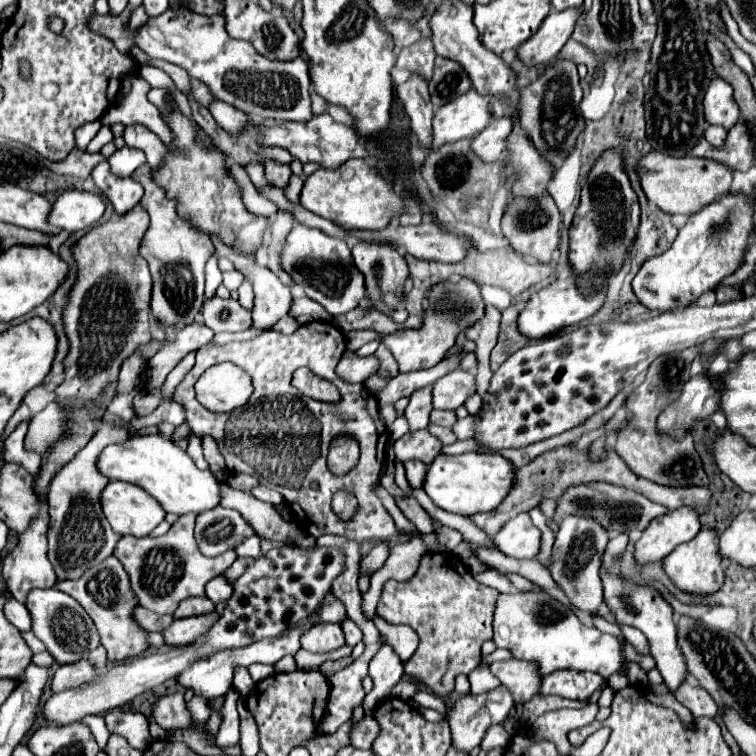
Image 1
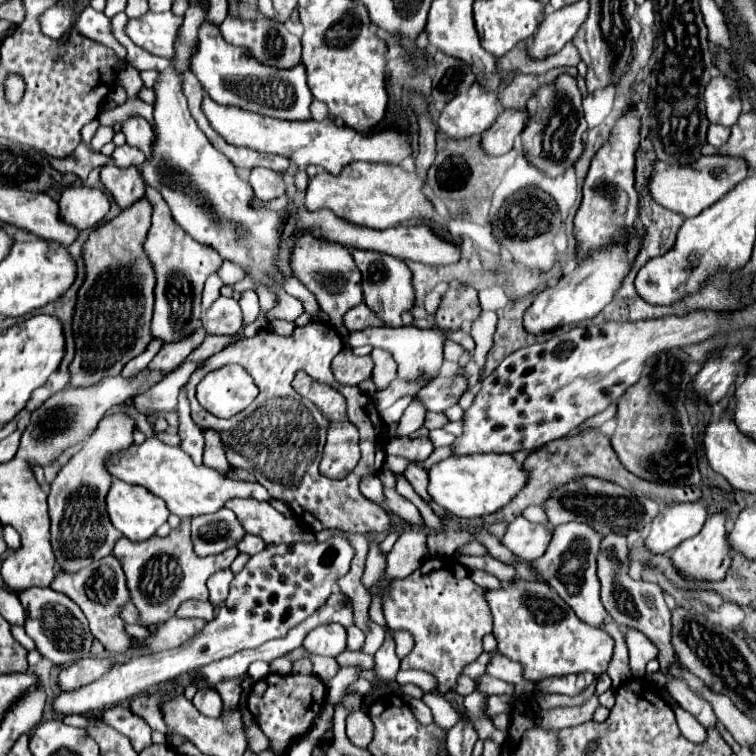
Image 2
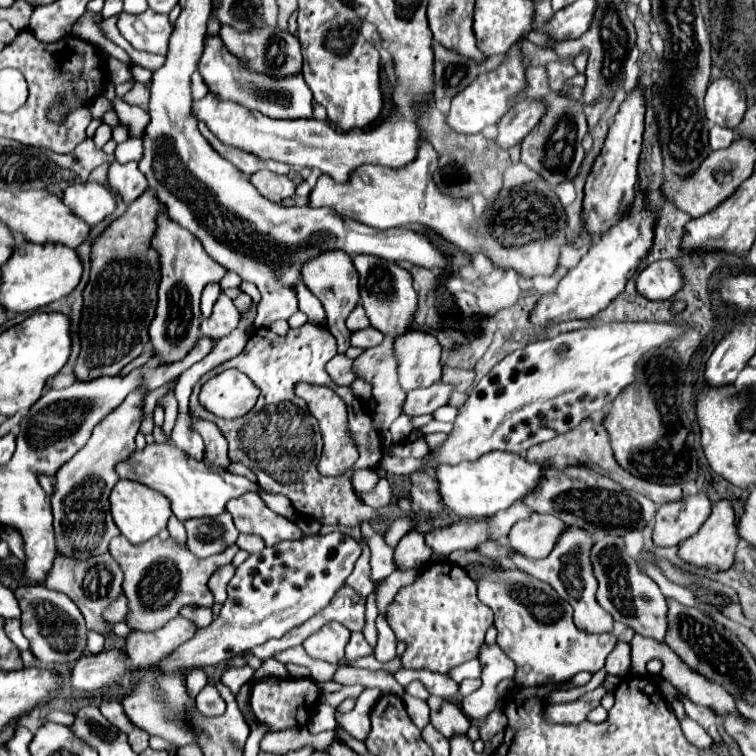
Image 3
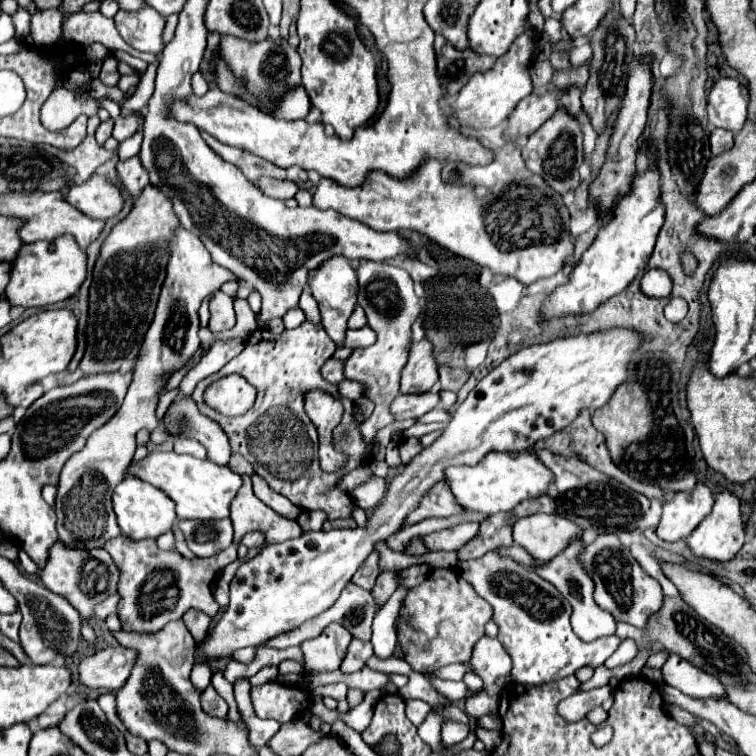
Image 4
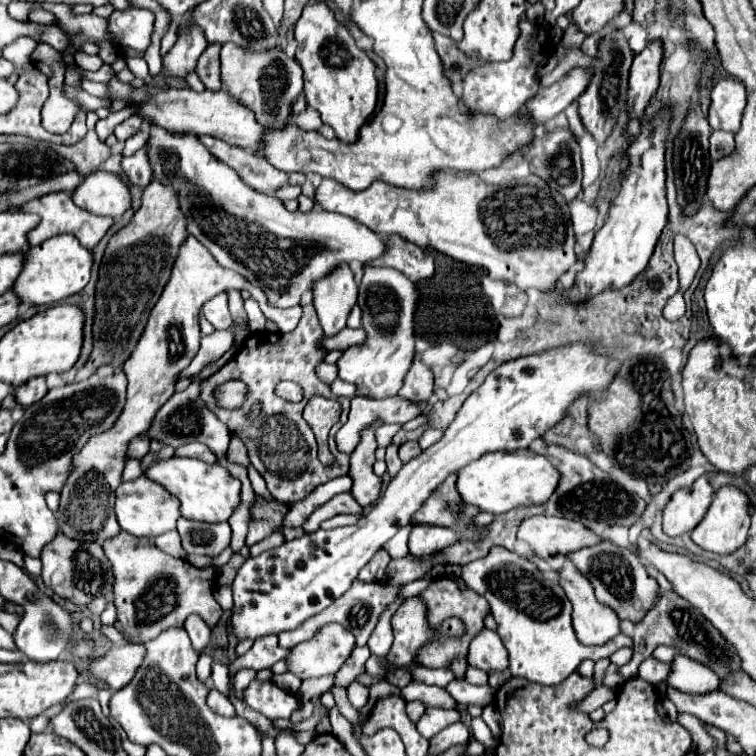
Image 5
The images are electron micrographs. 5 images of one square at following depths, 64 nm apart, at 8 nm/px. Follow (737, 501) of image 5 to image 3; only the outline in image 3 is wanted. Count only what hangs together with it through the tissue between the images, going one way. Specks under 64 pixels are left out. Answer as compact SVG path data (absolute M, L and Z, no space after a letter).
M722 500L712 508L700 532L678 546L678 556L696 568L716 566L718 572L724 572L734 562L734 548L738 542L734 510L730 502Z

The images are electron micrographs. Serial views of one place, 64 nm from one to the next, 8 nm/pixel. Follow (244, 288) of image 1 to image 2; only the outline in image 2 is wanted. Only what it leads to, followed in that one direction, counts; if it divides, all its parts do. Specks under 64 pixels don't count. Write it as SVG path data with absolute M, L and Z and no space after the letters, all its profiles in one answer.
M254 290L242 292L242 296L240 296L238 302L240 302L240 308L244 312L244 326L250 324L250 322L254 322L256 316L258 316L258 296L254 294Z

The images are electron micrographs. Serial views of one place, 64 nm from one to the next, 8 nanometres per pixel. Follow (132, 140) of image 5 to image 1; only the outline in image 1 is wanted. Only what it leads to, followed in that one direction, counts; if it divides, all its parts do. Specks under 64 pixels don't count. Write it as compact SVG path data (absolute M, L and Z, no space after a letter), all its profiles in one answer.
M120 148L116 150L110 158L108 158L108 164L110 164L110 172L116 176L116 178L128 178L136 168L140 168L142 164L146 162L146 154L138 148Z

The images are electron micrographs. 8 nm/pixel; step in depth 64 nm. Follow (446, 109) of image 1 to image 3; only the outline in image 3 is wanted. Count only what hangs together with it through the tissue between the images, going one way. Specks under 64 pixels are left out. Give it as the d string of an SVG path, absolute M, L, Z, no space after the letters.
M514 44L508 52L508 60L504 64L500 64L496 70L486 72L482 76L478 76L468 88L464 88L458 96L454 96L452 106L448 110L446 116L446 124L460 134L478 134L482 133L488 140L496 139L497 123L508 110L508 106L514 102L514 96L524 90L526 80L524 80L524 66L520 60L520 52L518 46Z

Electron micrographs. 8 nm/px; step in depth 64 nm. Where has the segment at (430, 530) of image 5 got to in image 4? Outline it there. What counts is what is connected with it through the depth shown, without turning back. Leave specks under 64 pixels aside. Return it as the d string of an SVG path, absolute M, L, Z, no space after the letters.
M464 522L464 524L458 524L458 526L428 534L422 540L428 546L428 550L454 550L454 548L458 550L466 542L476 538L478 530L480 530L478 522Z

